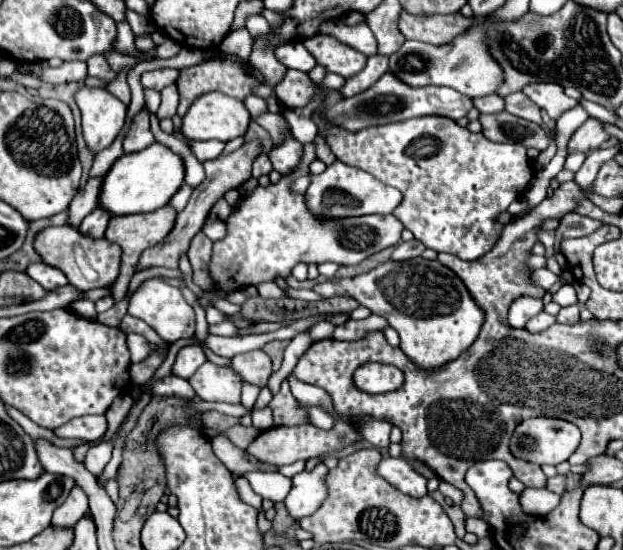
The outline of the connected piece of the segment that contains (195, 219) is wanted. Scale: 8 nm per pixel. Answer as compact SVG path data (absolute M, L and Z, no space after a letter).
M252 141L252 143L248 143L248 145L240 147L240 149L236 149L236 151L230 153L228 157L218 157L218 159L214 159L214 161L206 161L206 163L204 163L206 179L194 189L194 193L192 193L188 205L184 207L184 211L178 213L172 231L168 233L168 237L166 237L164 241L160 241L158 245L154 245L154 247L142 251L140 261L138 261L138 265L134 267L134 271L138 273L138 271L144 271L144 269L148 269L148 267L168 267L168 269L176 269L176 267L178 267L178 257L180 257L180 253L188 251L190 239L202 229L202 223L204 223L208 211L212 209L212 205L214 205L220 197L224 197L226 191L230 191L230 189L234 189L234 187L238 187L238 185L242 185L244 181L250 179L250 175L252 175L252 173L250 173L252 161L254 161L258 155L260 155L260 145L258 145L256 141Z

